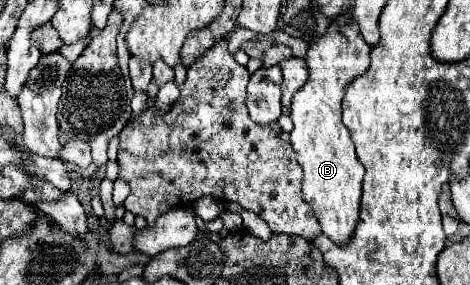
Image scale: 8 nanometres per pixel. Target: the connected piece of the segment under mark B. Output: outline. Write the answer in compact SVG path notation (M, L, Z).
M331 20L327 32L317 38L307 52L309 80L293 96L291 104L291 120L295 124L291 144L303 168L303 198L313 208L321 232L339 246L349 244L357 226L363 182L363 166L355 156L349 130L341 122L341 102L345 88L369 70L369 52L371 48L361 38L357 24L337 26L335 20Z

